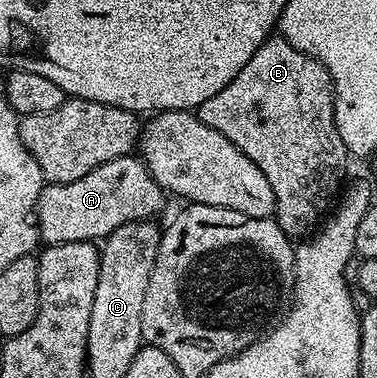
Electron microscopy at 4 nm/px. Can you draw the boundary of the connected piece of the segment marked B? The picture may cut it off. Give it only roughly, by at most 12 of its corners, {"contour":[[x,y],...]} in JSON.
{"contour":[[269,38],[198,109],[307,237],[348,152],[332,79]]}

